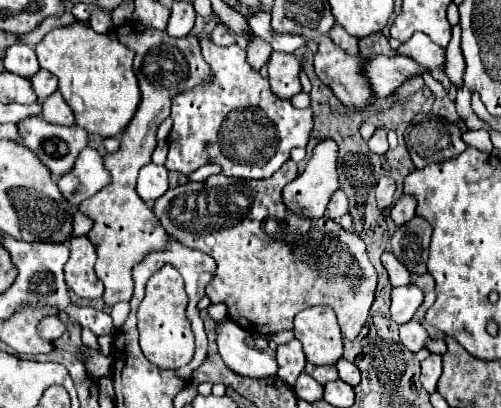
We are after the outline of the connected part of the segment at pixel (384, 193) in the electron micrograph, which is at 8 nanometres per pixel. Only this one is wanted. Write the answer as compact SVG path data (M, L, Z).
M382 177L376 185L376 199L378 199L378 207L390 207L394 201L394 191L396 191L396 181L392 177Z

